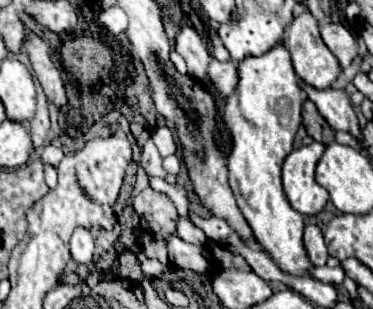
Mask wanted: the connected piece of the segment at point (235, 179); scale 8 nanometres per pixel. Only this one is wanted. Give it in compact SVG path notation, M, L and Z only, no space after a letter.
M282 42L260 56L246 56L238 62L238 84L226 98L224 108L224 122L234 142L228 156L229 185L262 250L284 272L292 276L310 274L326 284L342 284L346 274L340 266L312 268L302 244L302 214L288 204L282 190L282 162L292 152L296 130L302 124L300 110L306 100L298 80L290 52Z

